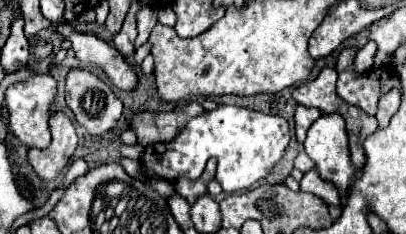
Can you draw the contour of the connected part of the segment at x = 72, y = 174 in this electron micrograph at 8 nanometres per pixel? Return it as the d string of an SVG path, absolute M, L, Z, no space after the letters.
M83 159L74 161L68 168L67 175L58 188L68 187L76 178L88 171L88 164Z

